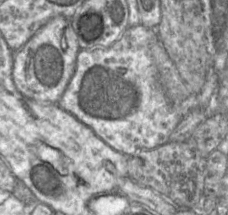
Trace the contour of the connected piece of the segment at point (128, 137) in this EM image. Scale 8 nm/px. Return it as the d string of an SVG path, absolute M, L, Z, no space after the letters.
M140 23L129 26L108 48L80 49L75 72L57 103L63 110L92 129L108 146L127 157L167 143L169 136L185 116L179 113L179 104L174 104L167 98L160 84L158 70L150 52L152 44L157 41L157 31Z

